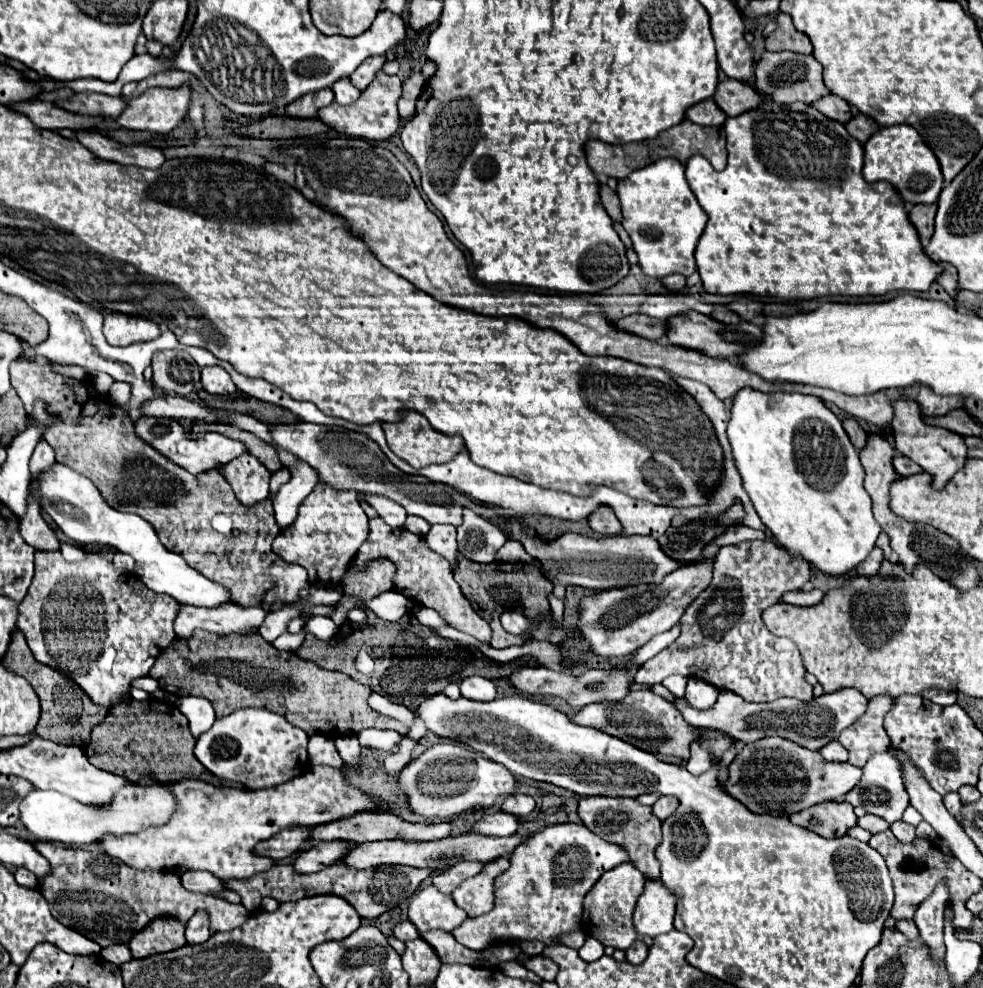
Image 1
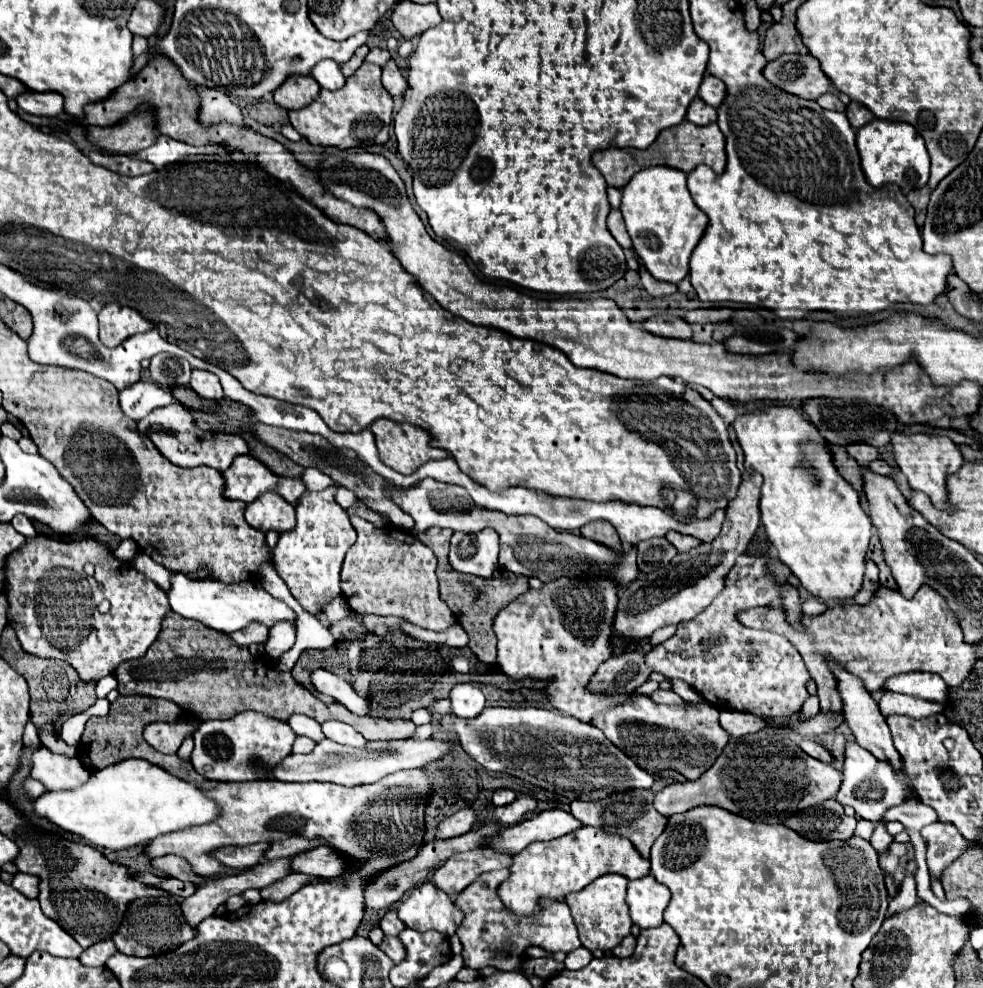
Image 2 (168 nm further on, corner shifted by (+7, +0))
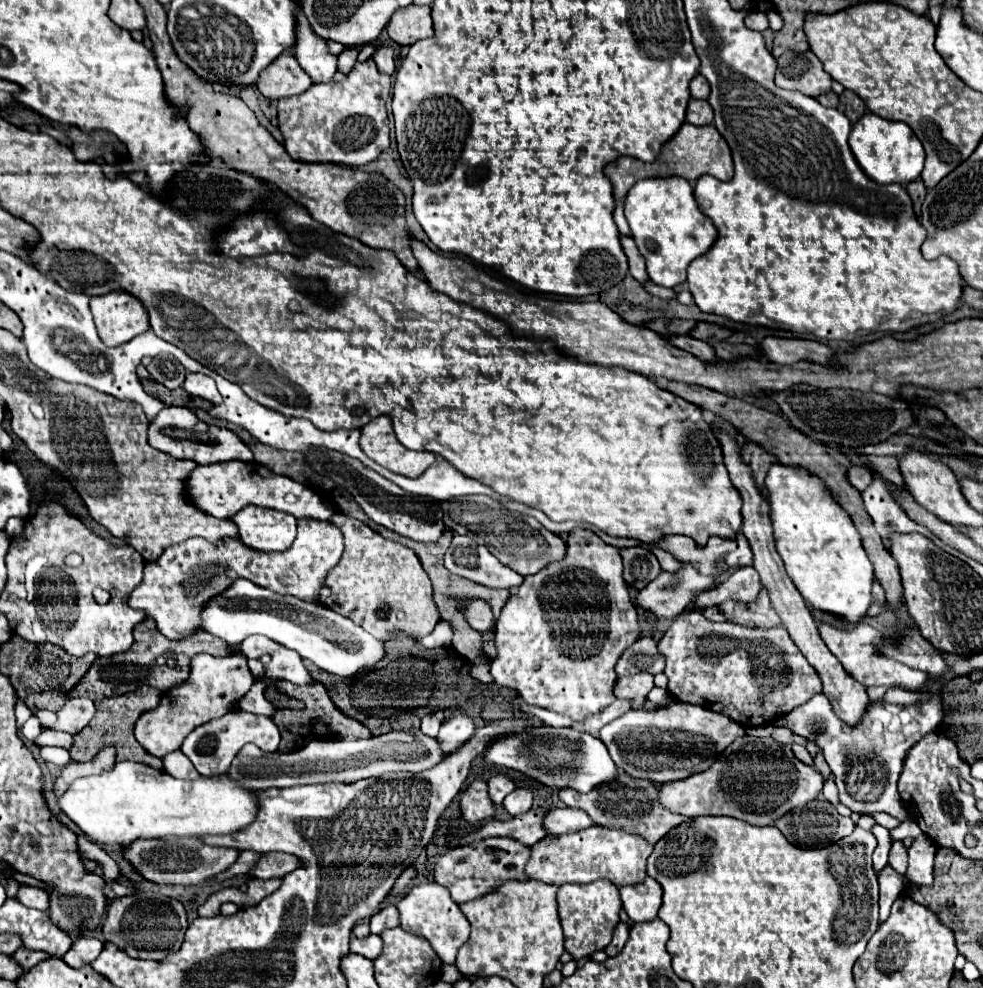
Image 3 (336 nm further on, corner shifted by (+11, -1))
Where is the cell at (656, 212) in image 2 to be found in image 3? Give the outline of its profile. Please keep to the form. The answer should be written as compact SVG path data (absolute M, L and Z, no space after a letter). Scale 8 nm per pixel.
M681 177L637 181L625 197L625 219L639 253L645 257L649 279L663 287L685 283L687 265L703 255L717 239L713 221L699 211L693 199L691 183Z

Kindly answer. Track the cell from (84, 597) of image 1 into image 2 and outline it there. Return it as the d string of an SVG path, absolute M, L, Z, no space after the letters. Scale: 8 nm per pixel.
M43 534L27 538L23 548L7 556L5 596L7 600L29 600L27 608L33 610L33 616L39 616L31 626L19 622L11 624L23 650L41 658L67 660L79 672L81 680L99 680L111 674L121 662L141 658L159 636L161 622L171 610L163 590L143 576L143 572L135 570L133 560L119 560L103 542L91 536L71 542Z

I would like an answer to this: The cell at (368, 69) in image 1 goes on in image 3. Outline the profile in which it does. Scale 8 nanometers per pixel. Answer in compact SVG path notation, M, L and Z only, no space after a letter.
M347 47L341 55L339 55L339 71L341 73L349 73L357 61L357 49L355 47Z

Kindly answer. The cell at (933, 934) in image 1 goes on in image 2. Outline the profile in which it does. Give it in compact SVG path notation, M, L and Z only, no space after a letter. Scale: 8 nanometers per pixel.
M929 824L921 830L923 840L927 844L927 864L929 870L939 878L943 868L947 868L955 858L963 854L967 848L967 840L951 826L951 824Z

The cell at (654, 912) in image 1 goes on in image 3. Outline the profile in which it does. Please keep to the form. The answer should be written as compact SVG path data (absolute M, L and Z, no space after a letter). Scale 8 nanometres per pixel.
M645 877L645 881L639 885L621 887L619 893L621 893L623 909L633 923L645 923L657 919L663 889L653 877Z

